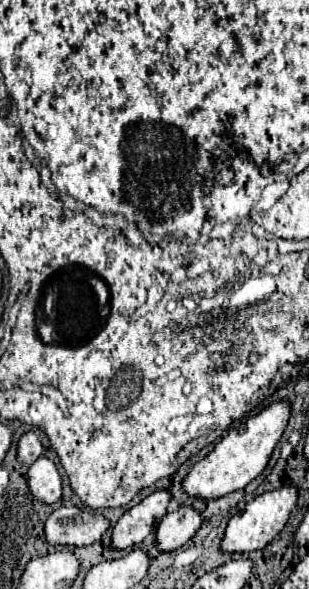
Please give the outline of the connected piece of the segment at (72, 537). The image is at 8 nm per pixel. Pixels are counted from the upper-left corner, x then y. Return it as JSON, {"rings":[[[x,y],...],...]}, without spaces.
{"rings":[[[58,507],[44,525],[44,533],[50,545],[74,545],[84,547],[98,543],[102,535],[110,529],[110,521],[90,509],[78,507]]]}

